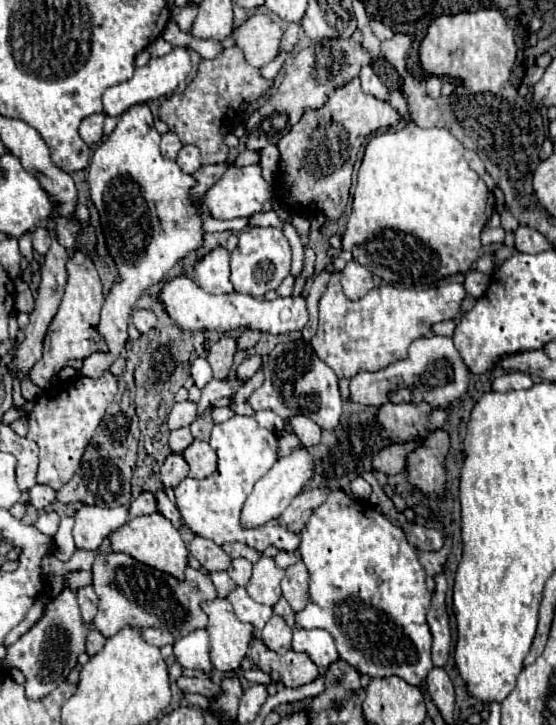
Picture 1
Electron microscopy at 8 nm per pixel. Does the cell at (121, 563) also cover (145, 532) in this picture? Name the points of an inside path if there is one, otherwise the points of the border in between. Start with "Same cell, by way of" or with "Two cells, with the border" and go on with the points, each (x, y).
Two cells, with the border (112, 551), (126, 553), (126, 555), (130, 555), (136, 561), (154, 567), (154, 569), (164, 573)

